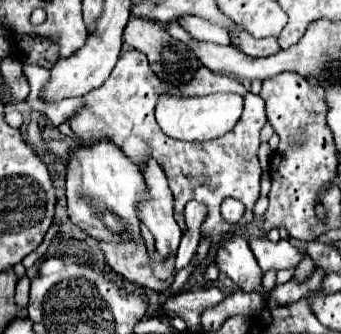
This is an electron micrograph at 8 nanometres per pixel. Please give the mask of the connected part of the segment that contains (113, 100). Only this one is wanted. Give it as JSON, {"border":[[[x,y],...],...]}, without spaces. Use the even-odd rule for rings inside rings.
{"border":[[[127,50],[119,56],[105,84],[89,92],[85,96],[85,108],[71,118],[71,130],[79,138],[81,146],[91,146],[99,140],[113,142],[141,170],[143,170],[143,160],[147,156],[153,156],[169,180],[169,188],[175,198],[175,220],[183,232],[187,232],[187,222],[183,216],[185,204],[189,200],[197,200],[207,206],[207,216],[201,224],[201,238],[207,238],[211,246],[219,246],[227,236],[231,236],[231,232],[235,232],[235,228],[227,224],[219,214],[223,198],[237,198],[245,204],[245,214],[240,220],[241,224],[250,223],[254,219],[253,204],[259,200],[259,182],[261,182],[257,148],[261,144],[259,132],[265,124],[267,124],[265,100],[245,90],[239,80],[215,74],[201,66],[189,84],[171,90],[169,84],[163,84],[153,74],[147,56],[143,56],[143,52],[137,50]],[[217,92],[237,92],[245,98],[243,116],[239,118],[233,132],[227,132],[223,138],[211,142],[183,142],[183,140],[179,142],[169,138],[155,122],[155,106],[163,94],[191,98],[191,96],[209,96]]]}

